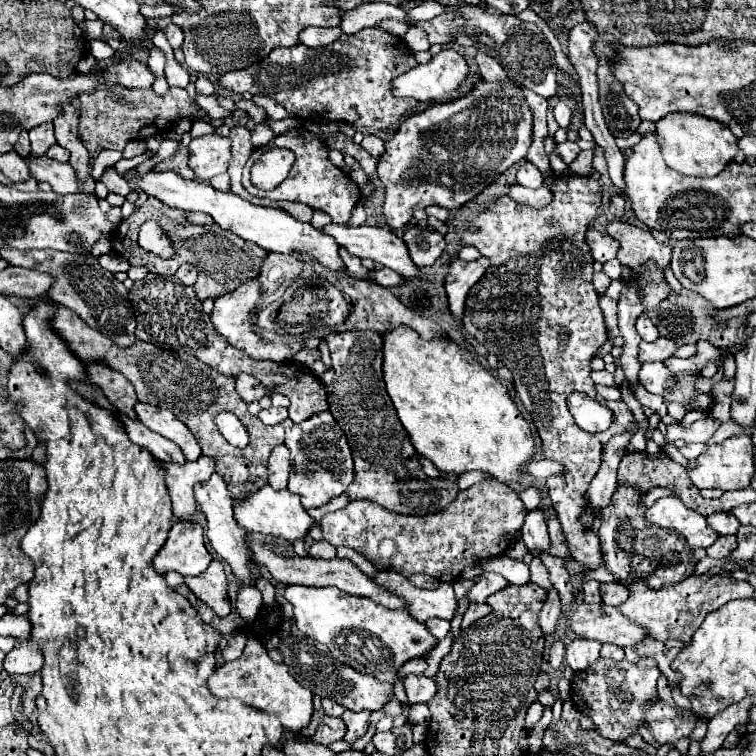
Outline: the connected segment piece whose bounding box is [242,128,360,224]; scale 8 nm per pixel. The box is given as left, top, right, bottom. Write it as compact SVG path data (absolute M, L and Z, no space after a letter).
M292 128L280 136L276 136L268 148L272 146L278 146L278 148L290 148L294 154L296 154L296 162L292 166L292 172L288 174L288 178L284 180L284 184L280 184L278 188L274 190L260 190L256 188L252 182L250 182L250 168L252 168L252 162L256 162L262 152L266 148L256 148L252 152L252 156L248 158L246 166L244 166L244 174L242 174L242 186L254 194L254 196L268 196L272 200L296 200L296 202L302 202L302 204L308 204L310 208L314 210L322 210L326 214L330 214L330 218L336 222L336 224L346 224L350 214L352 214L352 208L358 204L360 200L360 188L350 180L350 176L346 176L340 168L336 168L330 158L328 158L328 146L322 142L322 138L318 138L316 134L304 130L304 128Z

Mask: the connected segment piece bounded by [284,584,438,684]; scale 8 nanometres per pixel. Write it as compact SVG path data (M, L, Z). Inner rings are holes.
M290 584L286 586L284 596L294 606L294 620L300 632L328 646L330 654L342 664L350 664L354 670L374 676L386 684L394 684L398 680L398 670L404 662L424 656L438 642L432 632L406 610L388 610L370 598L350 596L338 588Z

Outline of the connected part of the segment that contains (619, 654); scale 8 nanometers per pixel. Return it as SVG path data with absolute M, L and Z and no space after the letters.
M602 644L600 656L602 656L602 658L610 658L610 660L618 662L618 660L624 660L624 650L622 650L622 648L618 648L618 646L614 646L614 644Z

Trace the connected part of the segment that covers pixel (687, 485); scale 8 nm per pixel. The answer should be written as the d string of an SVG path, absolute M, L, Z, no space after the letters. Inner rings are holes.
M630 452L630 454L622 456L620 468L618 468L618 482L632 484L634 490L638 490L640 494L648 494L656 486L670 488L676 498L680 498L688 508L696 510L702 516L710 516L714 512L730 512L734 508L734 492L724 492L720 498L714 498L714 500L702 498L700 496L700 490L688 478L686 468L680 466L678 462L666 458L666 456L650 456L650 454L644 454L644 452Z

